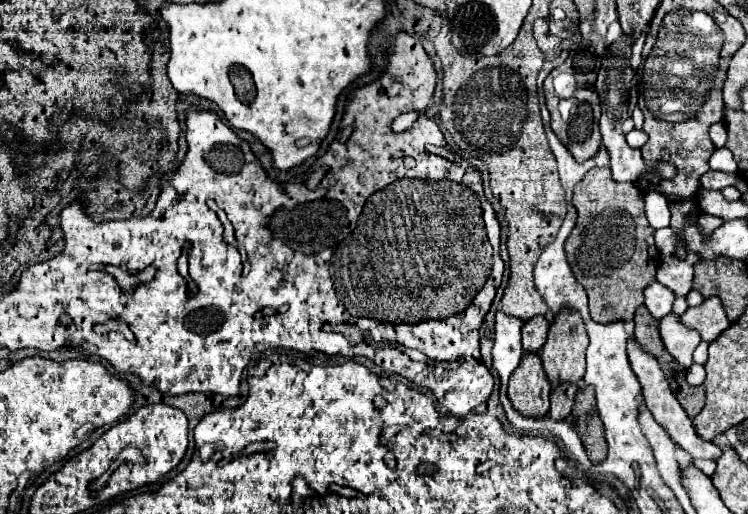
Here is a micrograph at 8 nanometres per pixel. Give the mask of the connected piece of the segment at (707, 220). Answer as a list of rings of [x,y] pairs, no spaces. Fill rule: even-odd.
[[[706,213],[698,218],[700,229],[705,236],[709,236],[724,221],[720,217],[712,216]]]

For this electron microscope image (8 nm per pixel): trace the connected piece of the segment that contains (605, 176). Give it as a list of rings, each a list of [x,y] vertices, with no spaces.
[[[594,167],[586,173],[586,177],[576,185],[572,195],[572,205],[578,211],[576,227],[566,239],[564,251],[566,259],[572,267],[572,273],[580,285],[584,285],[588,293],[590,317],[598,323],[614,323],[614,321],[630,321],[634,311],[644,303],[644,289],[656,281],[656,267],[660,263],[658,249],[654,245],[654,227],[646,221],[644,215],[644,199],[640,189],[632,183],[618,183],[612,179],[610,167]]]

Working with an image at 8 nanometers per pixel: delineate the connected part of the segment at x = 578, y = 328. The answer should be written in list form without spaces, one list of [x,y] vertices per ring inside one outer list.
[[[568,309],[560,311],[548,329],[548,339],[546,339],[544,347],[540,349],[542,367],[544,367],[546,377],[552,387],[556,387],[560,383],[578,383],[584,377],[586,347],[588,347],[588,335],[586,335],[586,329],[584,329],[584,323],[582,323],[582,317],[578,315],[578,311],[568,311]]]

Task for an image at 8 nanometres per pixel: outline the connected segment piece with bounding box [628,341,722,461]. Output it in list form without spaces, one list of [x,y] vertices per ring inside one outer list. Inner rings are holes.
[[[630,341],[630,343],[628,343],[628,359],[630,359],[632,371],[636,373],[640,385],[642,385],[642,395],[644,395],[644,403],[646,403],[648,411],[650,411],[650,413],[654,415],[654,419],[668,431],[668,435],[674,439],[674,443],[678,443],[678,445],[680,445],[684,451],[688,451],[694,459],[712,459],[712,461],[716,461],[716,459],[720,457],[722,449],[720,449],[716,443],[712,443],[712,441],[704,441],[704,439],[696,433],[694,423],[690,421],[690,417],[686,415],[684,407],[682,407],[682,405],[678,403],[678,399],[674,397],[668,381],[664,379],[664,373],[662,373],[662,369],[660,369],[658,361],[656,361],[652,355],[644,353],[636,341]]]

